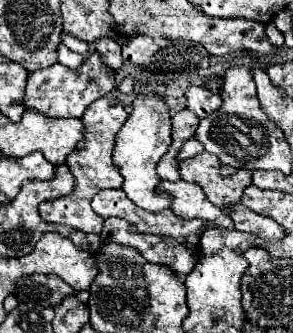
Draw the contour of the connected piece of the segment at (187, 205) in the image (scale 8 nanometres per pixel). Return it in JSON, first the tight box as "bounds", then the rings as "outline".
{"bounds":[156,181,222,227],"outline":[[[162,181],[160,187],[156,187],[160,193],[170,193],[172,195],[172,209],[182,217],[182,219],[192,219],[192,217],[202,217],[208,221],[208,227],[216,225],[216,219],[222,215],[222,211],[212,205],[200,187],[188,181]]]}

